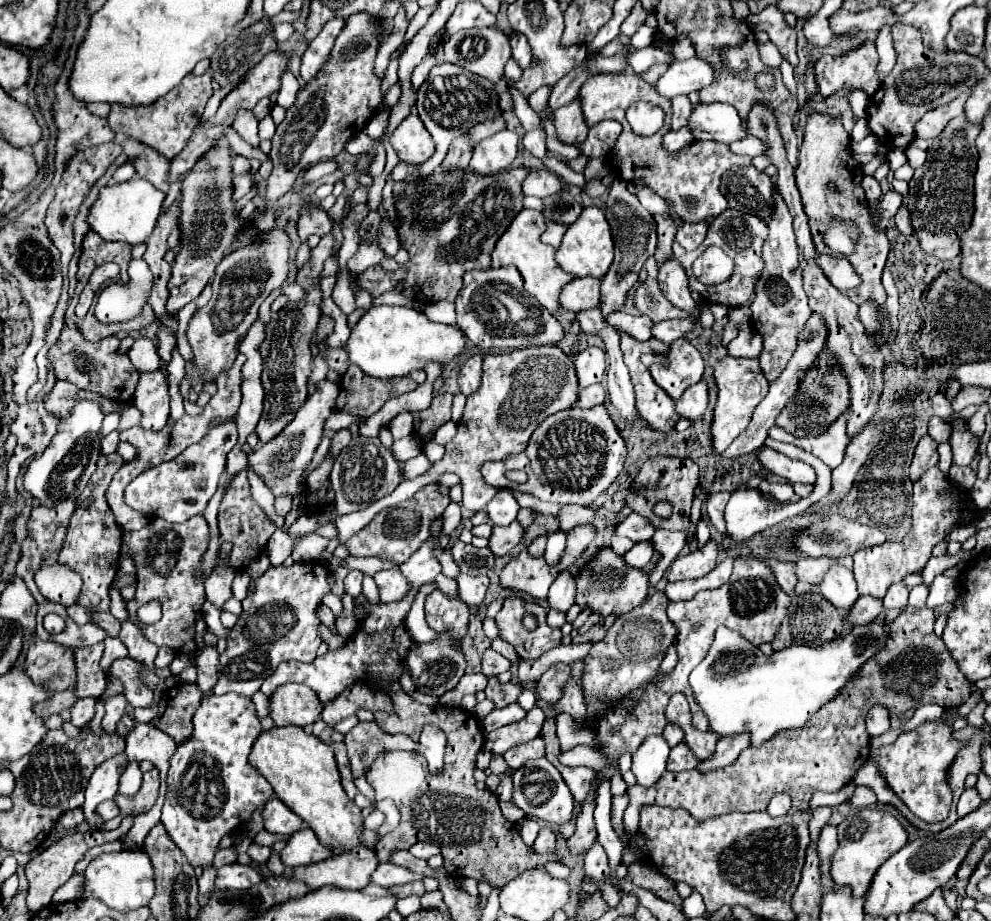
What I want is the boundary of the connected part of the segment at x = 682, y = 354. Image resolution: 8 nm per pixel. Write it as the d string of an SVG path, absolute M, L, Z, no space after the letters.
M678 338L676 342L672 342L666 358L668 364L652 364L650 374L654 382L662 390L666 390L666 394L670 394L670 398L678 400L688 386L696 384L702 378L704 360L702 354L686 338Z

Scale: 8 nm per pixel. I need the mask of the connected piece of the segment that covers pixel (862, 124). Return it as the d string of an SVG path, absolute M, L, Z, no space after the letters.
M858 118L856 124L854 124L854 128L852 128L850 138L852 138L852 140L862 140L862 138L866 138L868 134L870 134L870 128L868 128L866 120L864 120L864 118Z

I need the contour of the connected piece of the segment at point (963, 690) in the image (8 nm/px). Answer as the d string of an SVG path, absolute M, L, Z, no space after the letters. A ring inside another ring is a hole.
M908 606L890 624L890 642L886 642L882 652L874 654L874 658L870 658L870 662L866 662L866 666L862 666L862 674L858 674L858 678L854 678L854 682L850 682L850 686L844 686L834 700L826 702L826 706L822 706L822 710L818 710L818 714L814 714L814 718L810 718L806 722L806 726L794 728L794 730L780 730L778 734L774 734L774 738L770 738L770 742L764 742L758 748L748 746L746 750L742 750L742 754L730 766L716 768L708 774L700 774L694 770L678 772L678 774L664 772L660 782L652 788L644 788L638 784L630 786L628 788L630 804L624 812L624 828L632 836L634 830L638 828L638 814L640 814L642 806L648 806L648 804L660 804L660 806L668 806L668 808L684 808L686 812L690 812L694 818L698 818L702 822L706 818L722 816L732 810L734 812L766 810L772 796L788 794L792 798L792 808L808 811L812 792L817 790L825 790L829 793L839 791L853 780L856 770L868 760L868 756L864 756L864 750L868 750L870 738L864 728L864 718L874 704L884 704L892 714L904 714L904 712L918 708L922 704L928 704L928 702L940 704L942 708L950 708L950 706L964 704L970 698L970 686L972 684L958 670L956 660L950 656L942 638L938 638L934 634L934 612L930 608L918 610L918 608Z

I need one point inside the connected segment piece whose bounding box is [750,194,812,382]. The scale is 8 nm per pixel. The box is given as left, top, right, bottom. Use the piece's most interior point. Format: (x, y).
(780, 308)

